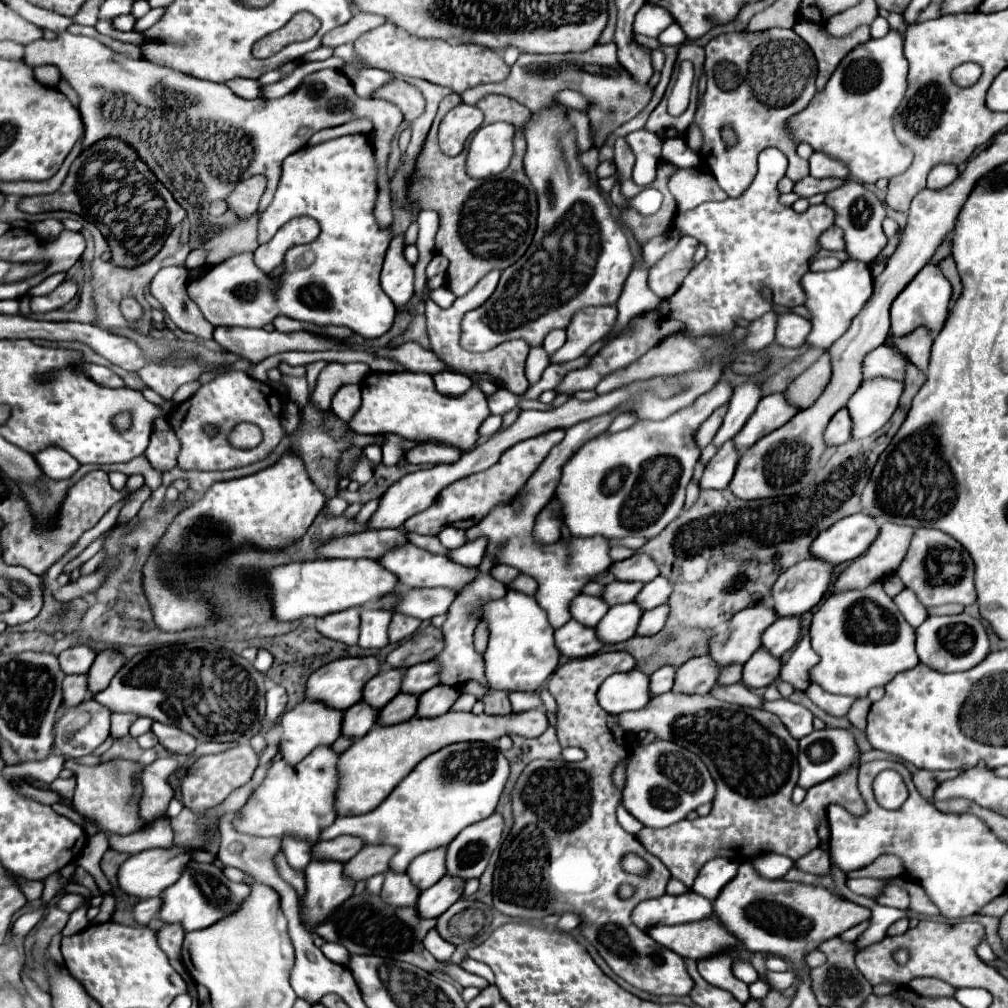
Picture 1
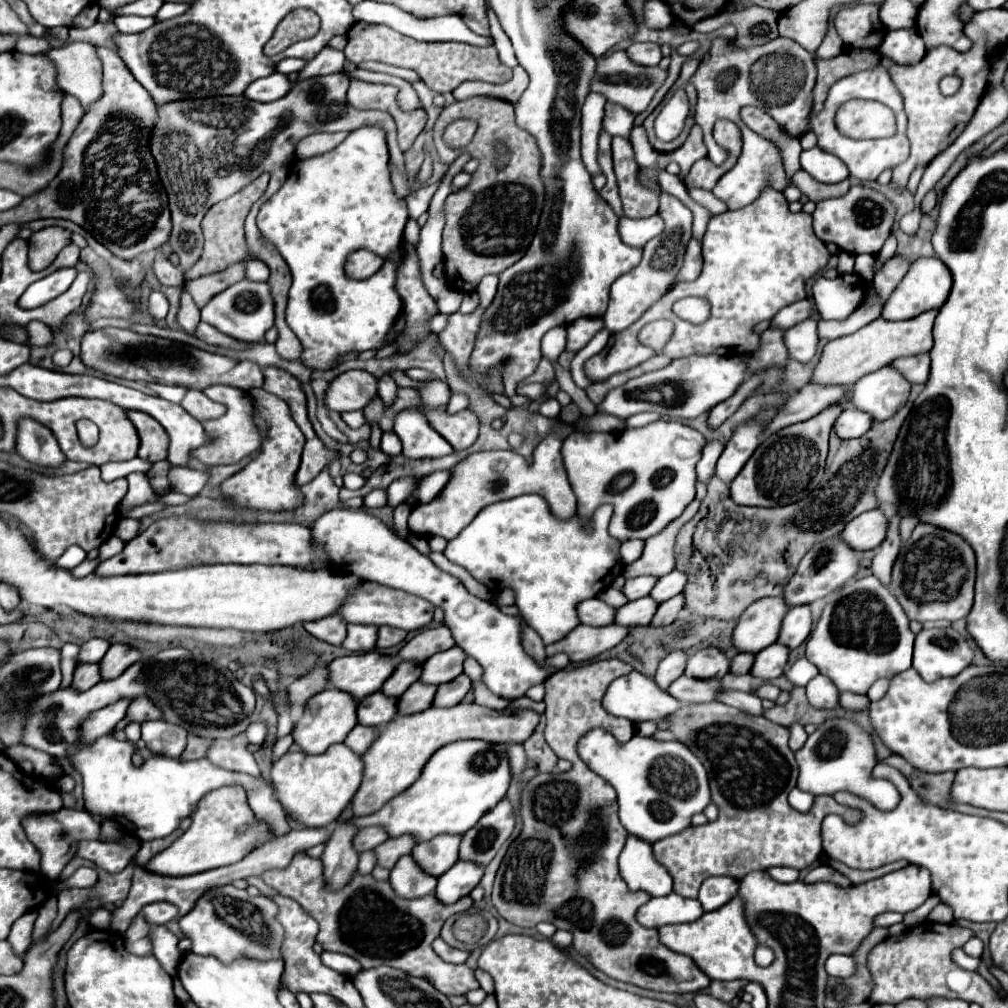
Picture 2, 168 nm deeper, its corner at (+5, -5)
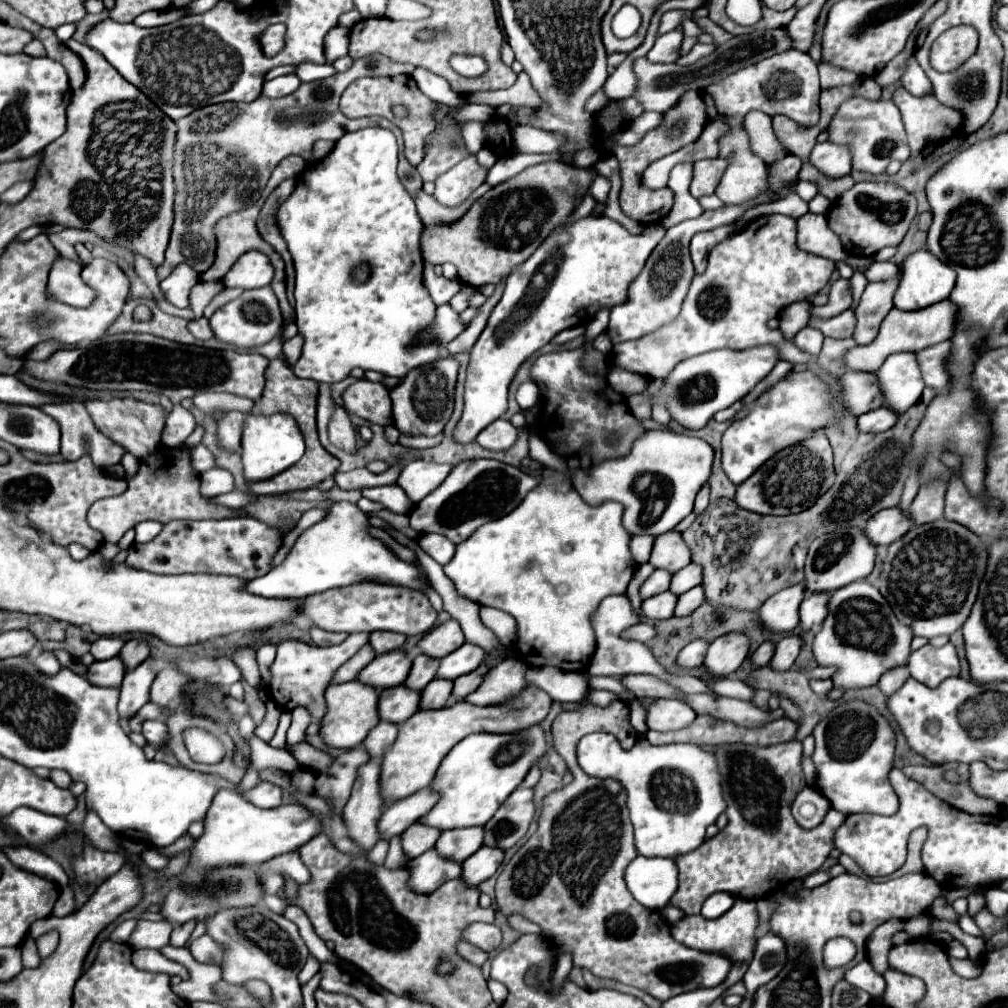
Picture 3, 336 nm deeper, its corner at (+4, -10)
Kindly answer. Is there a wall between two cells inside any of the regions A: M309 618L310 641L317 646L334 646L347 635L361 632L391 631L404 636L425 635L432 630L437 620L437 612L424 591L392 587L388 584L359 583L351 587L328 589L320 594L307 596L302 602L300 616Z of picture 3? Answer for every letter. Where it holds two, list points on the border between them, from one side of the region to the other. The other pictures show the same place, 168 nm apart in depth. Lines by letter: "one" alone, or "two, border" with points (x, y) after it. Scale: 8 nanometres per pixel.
A: two, border (309, 624), (311, 623), (330, 631), (342, 631), (347, 634)

